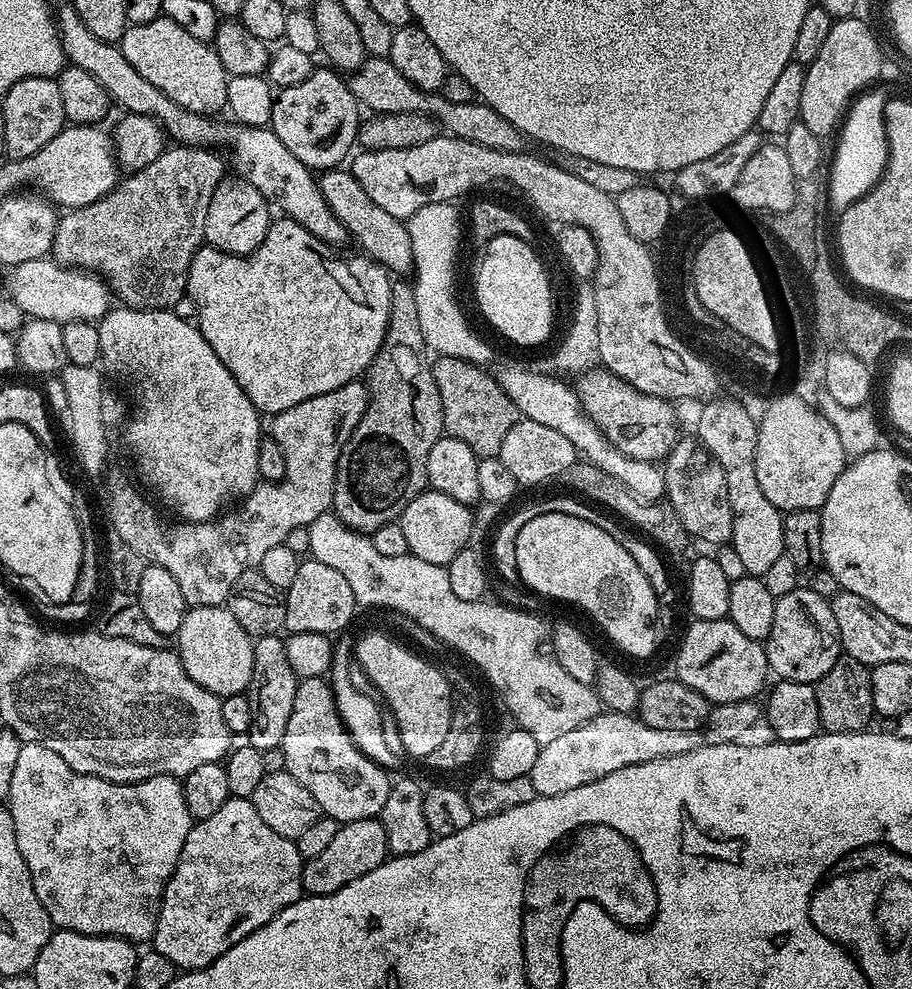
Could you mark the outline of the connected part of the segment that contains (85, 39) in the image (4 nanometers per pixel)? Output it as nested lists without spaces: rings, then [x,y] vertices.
[[[64,2],[61,8],[57,7],[54,12],[56,18],[56,28],[60,32],[60,41],[64,51],[65,61],[73,68],[86,70],[101,86],[108,92],[113,101],[116,100],[124,107],[125,113],[134,116],[153,116],[164,129],[169,137],[173,136],[176,144],[184,144],[188,148],[207,148],[209,150],[225,150],[230,157],[230,164],[236,167],[235,175],[239,179],[250,182],[258,194],[262,194],[268,199],[269,205],[281,208],[283,215],[287,219],[298,222],[314,238],[333,246],[344,246],[340,244],[349,243],[350,237],[346,226],[334,218],[334,210],[326,206],[326,198],[322,198],[320,181],[314,175],[313,169],[307,168],[290,150],[286,150],[282,138],[274,134],[270,127],[260,127],[258,125],[244,125],[237,122],[220,120],[224,118],[213,118],[194,114],[178,102],[166,98],[158,86],[150,86],[130,62],[120,53],[116,44],[108,44],[95,34],[90,34],[90,29],[83,24],[82,18],[74,10],[70,2]]]

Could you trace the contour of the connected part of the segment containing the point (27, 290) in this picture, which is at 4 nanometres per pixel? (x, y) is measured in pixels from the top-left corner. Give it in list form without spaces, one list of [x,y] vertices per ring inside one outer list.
[[[51,258],[31,260],[15,265],[8,280],[7,295],[22,306],[25,317],[34,320],[52,320],[65,325],[72,320],[99,322],[113,307],[114,297],[105,281],[94,272],[85,272],[67,264],[57,264]]]

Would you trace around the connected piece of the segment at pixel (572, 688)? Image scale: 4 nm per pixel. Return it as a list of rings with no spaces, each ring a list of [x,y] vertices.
[[[325,514],[314,518],[314,522],[307,529],[310,534],[308,552],[311,559],[326,562],[326,566],[334,566],[334,570],[338,570],[338,574],[342,574],[342,578],[350,582],[350,590],[354,590],[357,605],[392,604],[403,608],[416,616],[420,623],[433,628],[437,635],[468,652],[473,660],[480,661],[484,669],[487,669],[483,679],[496,689],[503,704],[512,713],[513,721],[534,734],[540,744],[554,742],[554,738],[559,738],[570,730],[578,730],[578,726],[600,715],[602,705],[595,687],[578,682],[560,665],[550,643],[550,628],[538,617],[531,616],[528,612],[519,612],[516,608],[507,608],[504,604],[488,604],[487,599],[465,602],[463,598],[457,598],[454,590],[450,590],[450,574],[445,565],[422,562],[422,558],[411,554],[402,558],[386,558],[383,554],[378,554],[378,550],[374,550],[367,535],[350,531],[335,515]]]

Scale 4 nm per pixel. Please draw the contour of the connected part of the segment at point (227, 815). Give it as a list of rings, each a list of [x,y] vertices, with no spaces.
[[[229,798],[226,806],[221,806],[211,818],[195,821],[190,834],[186,834],[186,846],[182,846],[182,854],[178,858],[178,866],[166,886],[164,897],[160,903],[156,932],[150,941],[151,947],[158,954],[170,958],[170,962],[174,962],[177,969],[180,970],[195,970],[210,966],[219,956],[226,954],[226,950],[230,950],[230,946],[242,942],[242,938],[246,938],[250,934],[254,934],[254,930],[266,926],[266,922],[270,922],[270,918],[274,918],[282,910],[286,910],[286,906],[290,906],[294,901],[301,899],[305,895],[304,883],[302,882],[304,862],[305,860],[298,854],[296,842],[282,838],[282,834],[274,834],[274,830],[270,830],[270,826],[266,826],[266,822],[262,822],[258,810],[254,810],[251,799]]]

